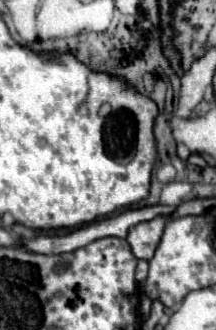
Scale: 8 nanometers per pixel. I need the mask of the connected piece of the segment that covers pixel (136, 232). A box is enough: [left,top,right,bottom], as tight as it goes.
[127,217,169,261]

